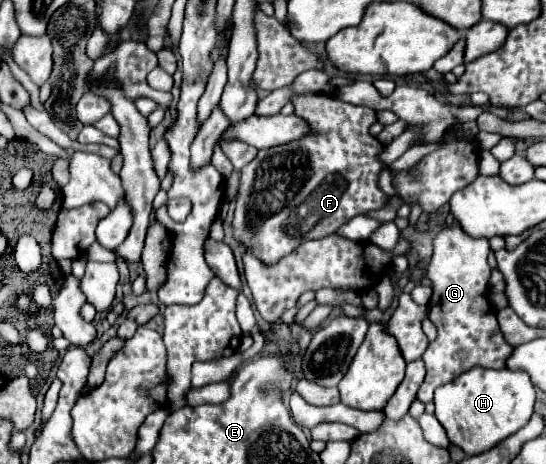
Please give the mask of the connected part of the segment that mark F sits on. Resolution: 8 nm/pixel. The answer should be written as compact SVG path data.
M302 94L294 96L290 102L294 104L294 114L308 122L310 132L288 144L260 150L258 156L248 166L244 166L242 186L232 222L236 240L252 250L262 262L278 262L300 242L334 234L350 218L380 210L390 200L378 188L380 170L384 170L386 166L378 158L384 150L384 144L370 134L370 126L376 122L376 112L372 108L348 104L338 100L336 96L326 94Z

